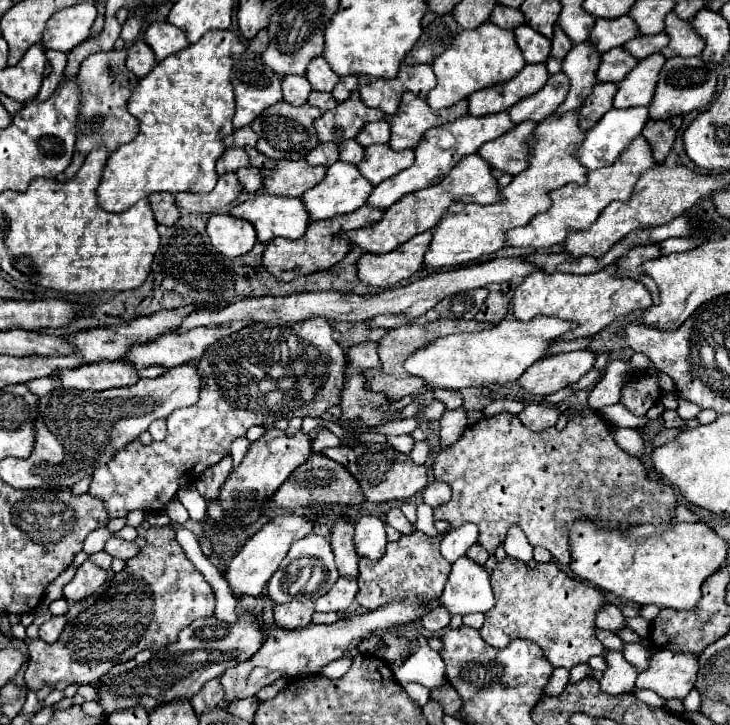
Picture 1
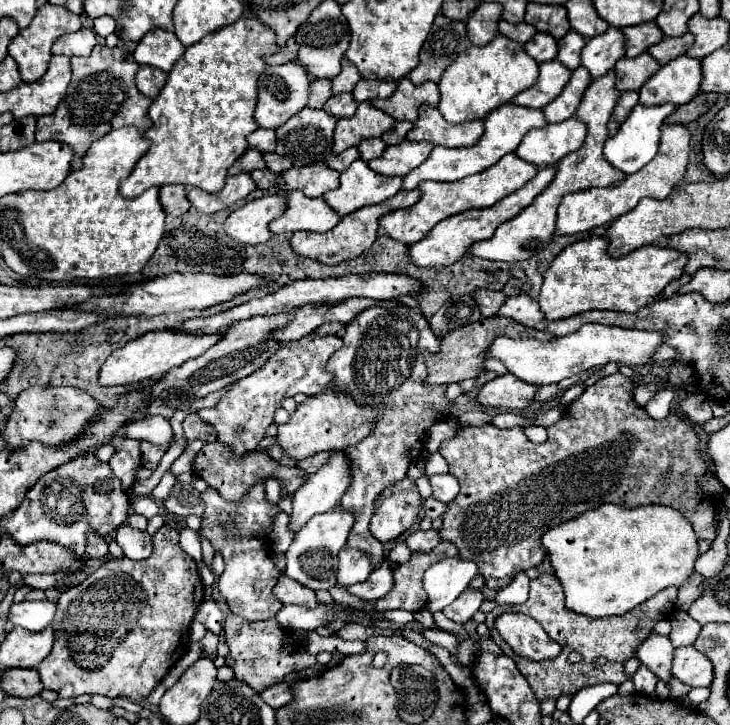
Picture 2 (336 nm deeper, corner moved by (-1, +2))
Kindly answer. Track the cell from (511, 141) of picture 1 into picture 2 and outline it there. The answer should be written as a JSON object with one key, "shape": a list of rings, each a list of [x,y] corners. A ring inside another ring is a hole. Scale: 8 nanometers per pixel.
{"shape":[[[575,117],[563,123],[549,123],[543,129],[527,133],[515,155],[537,167],[555,165],[565,155],[577,151],[583,145],[585,133],[587,133],[585,123]]]}

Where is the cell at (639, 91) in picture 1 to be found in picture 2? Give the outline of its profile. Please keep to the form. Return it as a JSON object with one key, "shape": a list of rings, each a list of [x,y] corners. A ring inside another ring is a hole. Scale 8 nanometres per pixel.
{"shape":[[[681,55],[663,65],[639,91],[643,105],[683,105],[699,93],[703,81],[701,61]]]}

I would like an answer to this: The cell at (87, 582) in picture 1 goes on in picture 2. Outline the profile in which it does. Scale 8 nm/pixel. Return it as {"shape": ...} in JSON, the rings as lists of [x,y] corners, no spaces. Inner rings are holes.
{"shape":[[[97,533],[87,535],[87,557],[91,559],[105,559],[107,557],[107,543]]]}

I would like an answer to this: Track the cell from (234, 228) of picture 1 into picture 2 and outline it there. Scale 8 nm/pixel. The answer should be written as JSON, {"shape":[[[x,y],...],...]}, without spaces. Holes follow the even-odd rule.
{"shape":[[[267,195],[253,199],[243,207],[235,209],[225,221],[225,231],[247,245],[259,245],[271,239],[269,223],[281,217],[287,209],[287,195]]]}

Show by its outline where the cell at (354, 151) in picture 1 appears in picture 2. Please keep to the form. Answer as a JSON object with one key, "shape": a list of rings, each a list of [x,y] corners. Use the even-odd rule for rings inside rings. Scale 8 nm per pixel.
{"shape":[[[365,139],[361,141],[359,145],[359,151],[361,151],[361,159],[363,161],[371,161],[375,157],[381,157],[381,153],[385,151],[385,143],[381,139]]]}

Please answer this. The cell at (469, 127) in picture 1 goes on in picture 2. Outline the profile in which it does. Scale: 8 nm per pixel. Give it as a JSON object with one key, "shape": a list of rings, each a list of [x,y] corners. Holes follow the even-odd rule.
{"shape":[[[507,103],[507,105],[495,109],[493,113],[489,113],[485,117],[485,133],[483,133],[483,137],[479,139],[477,145],[455,147],[455,149],[435,147],[431,151],[431,155],[419,167],[415,167],[411,173],[405,175],[403,189],[417,189],[417,185],[425,179],[431,179],[431,181],[459,181],[463,177],[481,173],[487,167],[495,165],[503,155],[513,153],[519,147],[519,143],[521,143],[521,139],[525,137],[527,131],[541,129],[545,125],[547,125],[547,119],[545,119],[541,109],[529,109],[529,107],[519,107],[515,103]]]}

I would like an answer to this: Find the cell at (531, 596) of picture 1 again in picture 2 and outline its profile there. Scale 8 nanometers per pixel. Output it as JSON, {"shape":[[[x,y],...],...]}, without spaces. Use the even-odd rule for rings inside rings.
{"shape":[[[543,573],[537,579],[531,579],[531,593],[529,593],[527,603],[512,607],[498,606],[495,610],[495,617],[492,612],[486,614],[485,623],[493,635],[493,641],[517,663],[519,671],[529,681],[537,701],[545,701],[545,699],[557,701],[561,695],[575,695],[577,691],[589,685],[597,685],[597,683],[621,685],[627,679],[623,671],[623,663],[635,657],[635,649],[651,635],[657,621],[673,617],[673,613],[677,611],[675,603],[677,603],[677,589],[663,589],[663,593],[657,593],[655,597],[651,597],[651,601],[645,601],[643,605],[639,605],[639,609],[633,609],[631,613],[625,613],[619,617],[607,617],[607,621],[591,619],[587,615],[567,609],[559,579],[551,573]],[[506,611],[525,613],[533,617],[535,621],[539,621],[543,629],[547,631],[547,635],[563,647],[561,655],[557,659],[541,661],[541,663],[515,657],[515,651],[505,643],[505,639],[499,635],[494,625],[494,621]]]}

